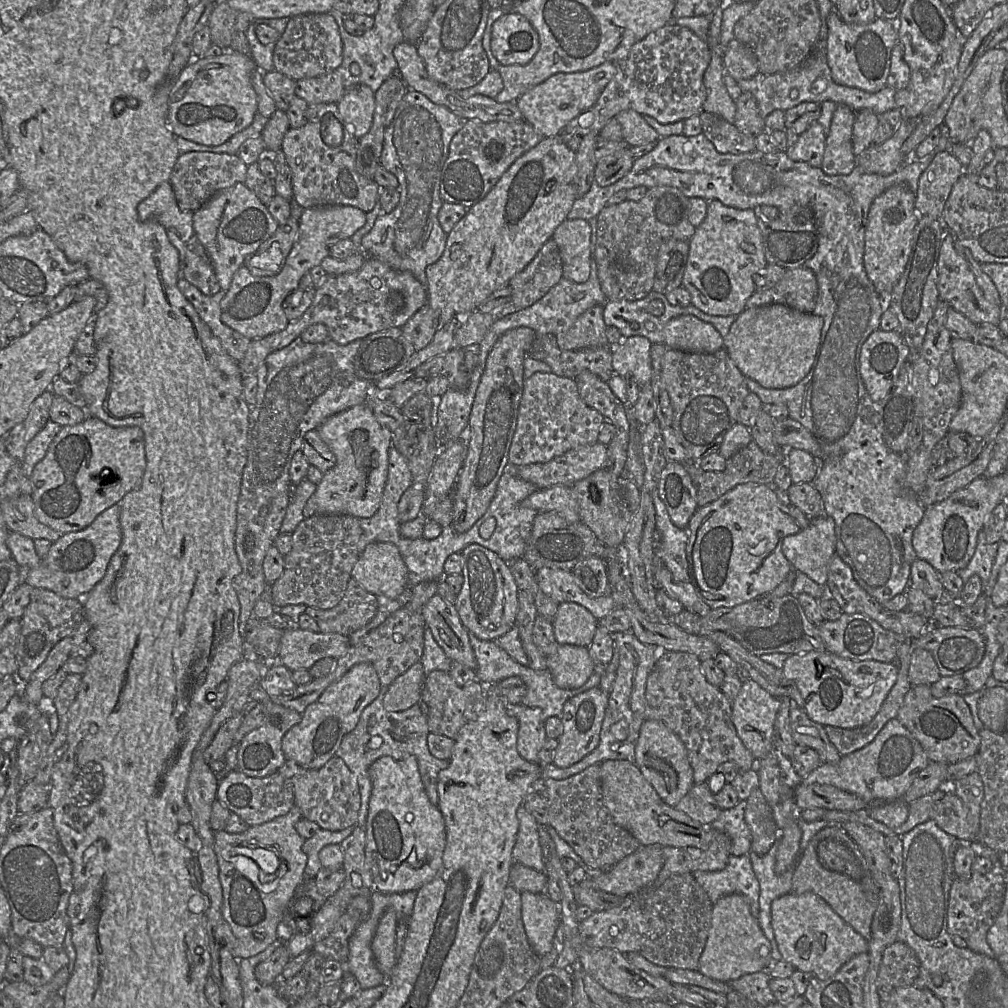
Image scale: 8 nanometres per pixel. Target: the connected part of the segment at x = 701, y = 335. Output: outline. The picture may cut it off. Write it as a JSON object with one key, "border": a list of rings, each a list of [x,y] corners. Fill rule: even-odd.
{"border":[[[681,315],[664,326],[665,345],[696,353],[713,353],[724,349],[724,338],[716,328],[693,315]]]}

